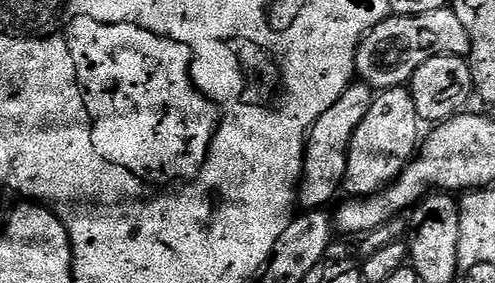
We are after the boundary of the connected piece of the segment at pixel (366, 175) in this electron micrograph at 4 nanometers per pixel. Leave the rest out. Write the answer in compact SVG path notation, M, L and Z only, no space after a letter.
M409 87L383 88L377 93L364 114L364 122L356 126L348 150L345 191L351 197L374 196L394 183L402 171L410 165L420 147L420 121L416 114L416 102L412 102Z

